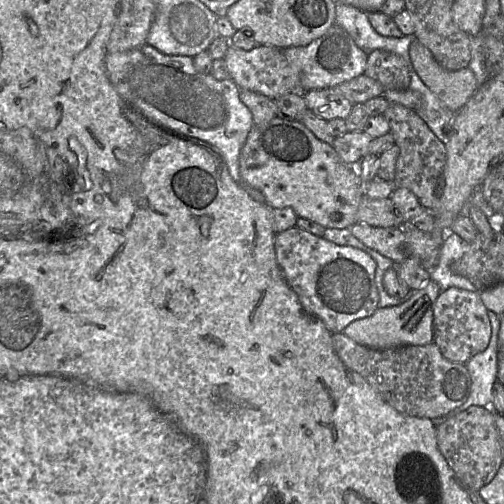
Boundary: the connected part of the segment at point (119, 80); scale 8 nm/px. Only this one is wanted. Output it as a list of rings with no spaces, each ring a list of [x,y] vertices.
[[[149,44],[107,53],[107,76],[118,94],[152,123],[172,132],[199,139],[214,147],[223,157],[231,177],[241,182],[239,158],[247,135],[253,126],[250,110],[239,99],[240,89],[231,79],[217,80],[210,73],[198,72],[190,56],[163,54]]]

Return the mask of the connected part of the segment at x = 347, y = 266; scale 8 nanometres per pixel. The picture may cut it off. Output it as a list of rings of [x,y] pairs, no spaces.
[[[297,226],[275,236],[277,263],[288,285],[295,291],[305,311],[320,319],[331,333],[342,332],[351,322],[372,315],[379,308],[375,283],[376,263],[361,249],[340,246]]]

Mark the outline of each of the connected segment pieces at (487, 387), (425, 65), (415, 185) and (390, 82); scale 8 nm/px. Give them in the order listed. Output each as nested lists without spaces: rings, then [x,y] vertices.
[[[489,310],[487,315],[491,325],[489,344],[483,352],[472,356],[464,363],[471,379],[469,396],[461,406],[443,416],[432,419],[436,427],[441,425],[441,421],[445,417],[455,416],[467,410],[470,406],[490,407],[493,402],[493,387],[497,381],[498,373],[497,354],[500,315]]]
[[[417,39],[410,44],[409,54],[419,77],[445,108],[458,112],[477,90],[476,78],[468,67],[459,70],[445,69]]]
[[[389,103],[382,115],[388,121],[390,133],[399,148],[394,186],[409,189],[425,209],[432,211],[435,207],[436,188],[446,163],[445,145],[429,129],[425,121],[410,108],[399,103]]]
[[[375,49],[367,54],[365,75],[378,81],[384,89],[404,90],[410,84],[409,69],[399,55]]]

